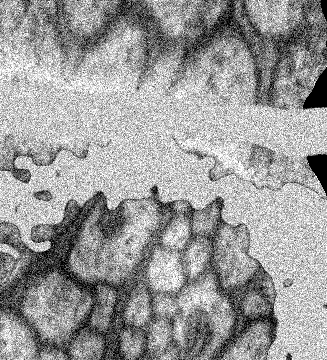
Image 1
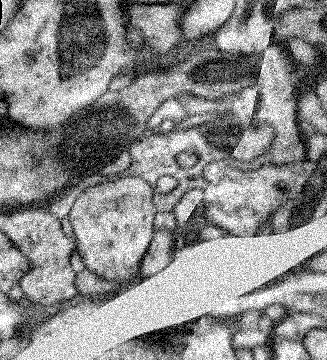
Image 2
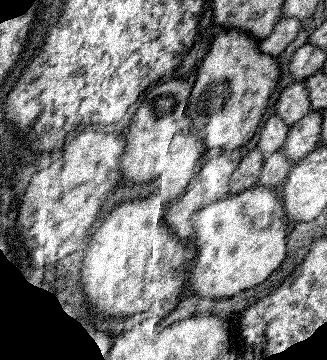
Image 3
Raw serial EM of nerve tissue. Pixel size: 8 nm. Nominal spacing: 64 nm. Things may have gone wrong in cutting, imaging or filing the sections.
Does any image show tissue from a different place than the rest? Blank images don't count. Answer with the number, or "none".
2

